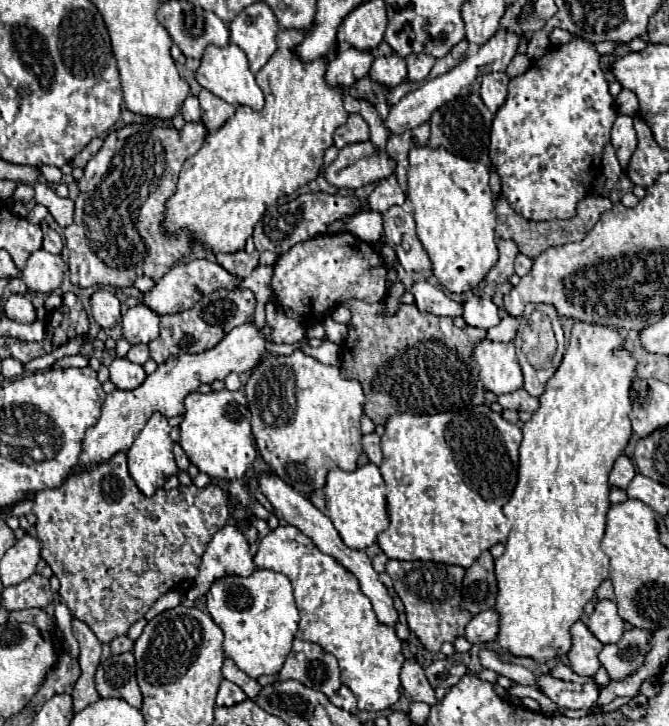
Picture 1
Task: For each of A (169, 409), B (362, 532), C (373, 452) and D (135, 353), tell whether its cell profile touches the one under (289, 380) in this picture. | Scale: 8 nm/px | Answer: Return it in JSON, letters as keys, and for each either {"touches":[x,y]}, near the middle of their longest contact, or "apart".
{"A":{"touches":[257,364]},"B":{"touches":[326,475]},"C":{"touches":[361,442]},"D":"apart"}

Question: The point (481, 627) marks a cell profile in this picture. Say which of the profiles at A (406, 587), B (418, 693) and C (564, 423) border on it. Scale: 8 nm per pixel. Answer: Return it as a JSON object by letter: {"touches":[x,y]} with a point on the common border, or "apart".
{"A":{"touches":[466,625]},"B":"apart","C":{"touches":[499,622]}}

